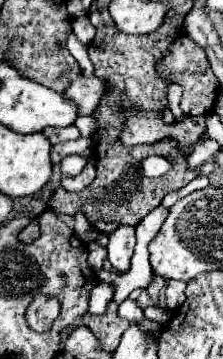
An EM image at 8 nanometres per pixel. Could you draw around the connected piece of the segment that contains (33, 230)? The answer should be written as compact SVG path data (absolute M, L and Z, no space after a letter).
M29 224L21 234L19 234L19 242L21 244L31 244L33 240L39 238L39 224Z

